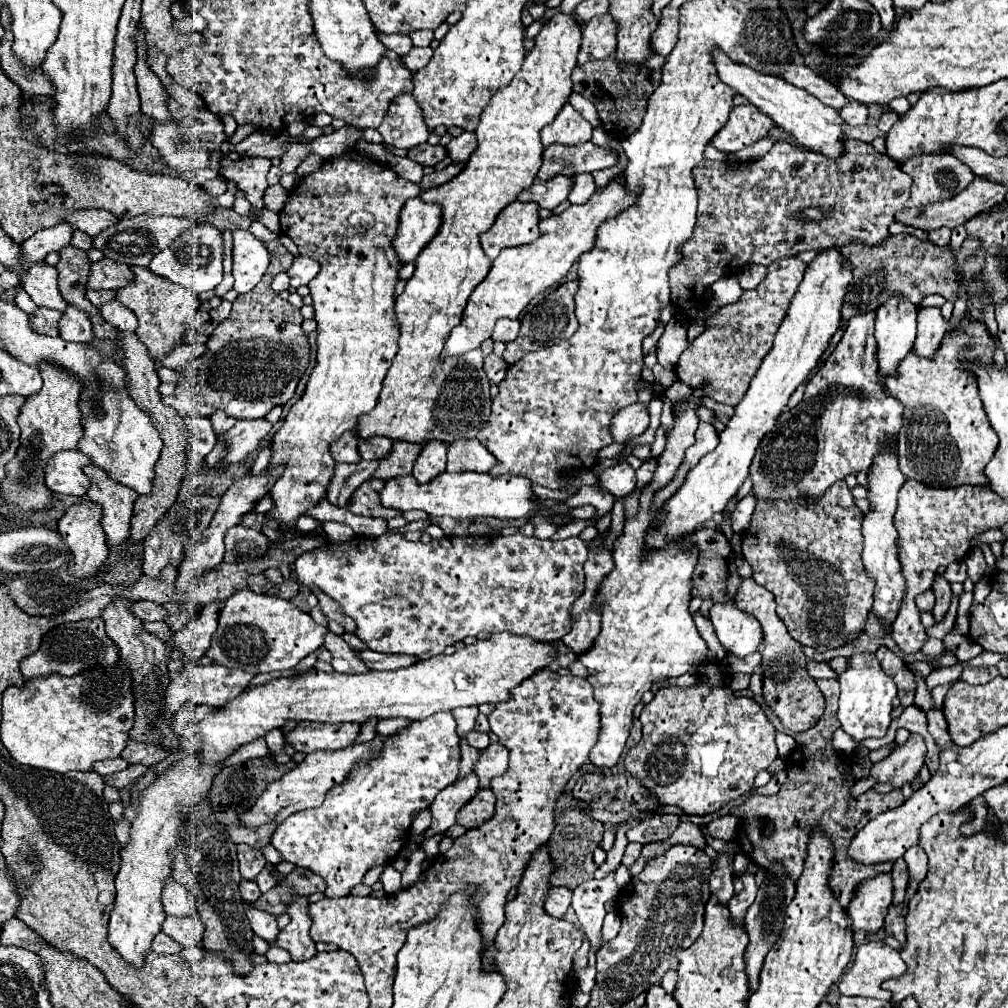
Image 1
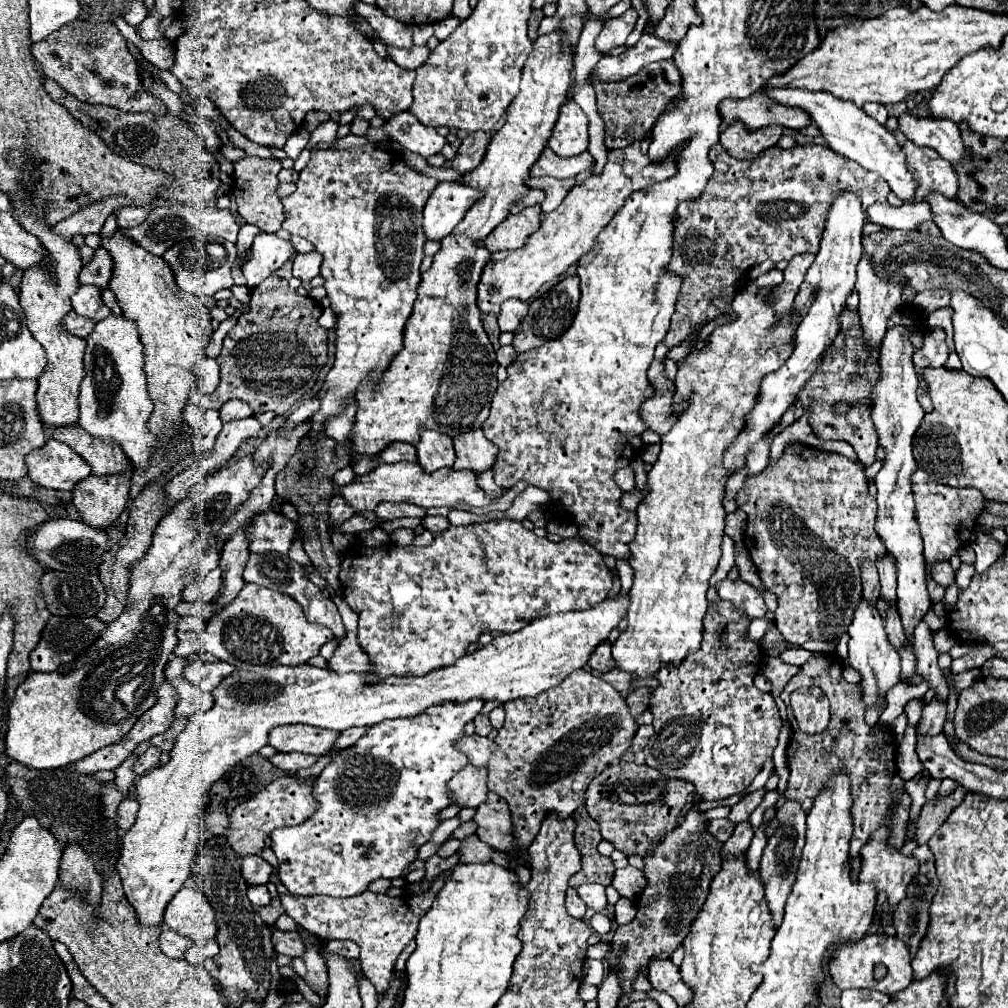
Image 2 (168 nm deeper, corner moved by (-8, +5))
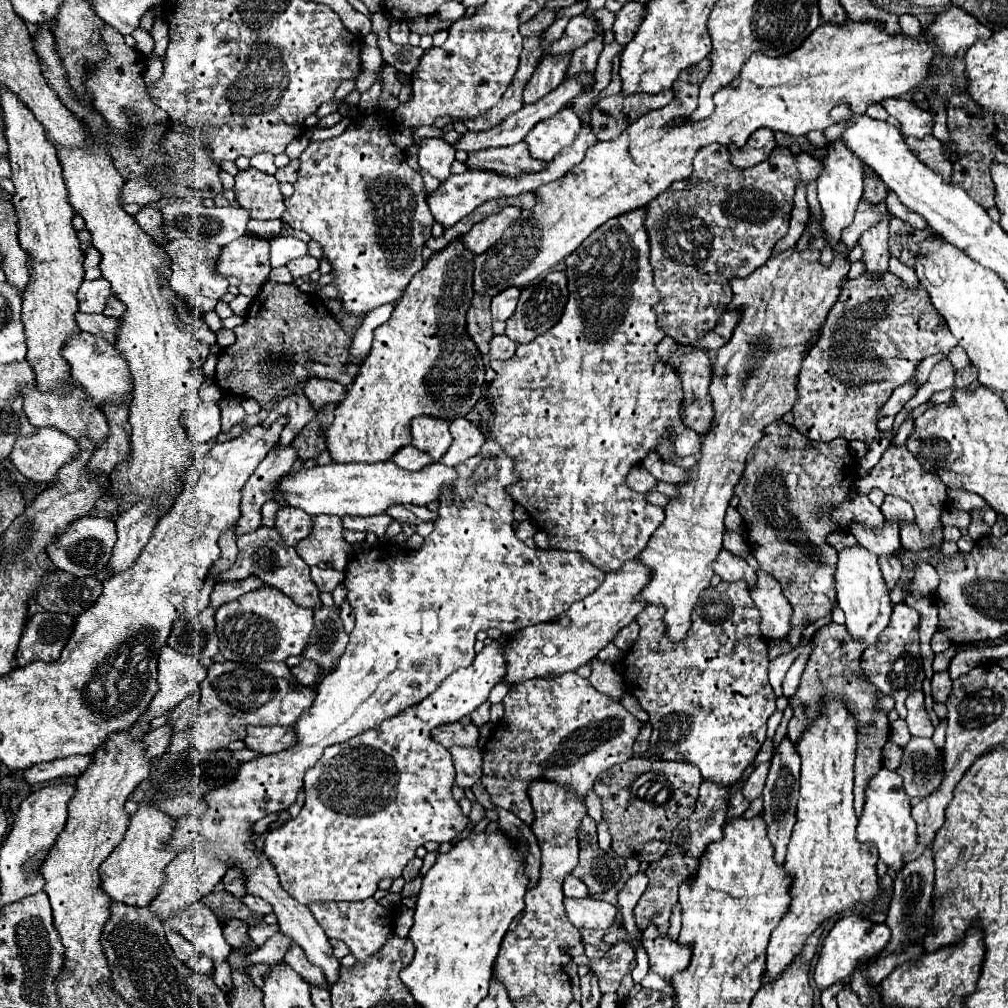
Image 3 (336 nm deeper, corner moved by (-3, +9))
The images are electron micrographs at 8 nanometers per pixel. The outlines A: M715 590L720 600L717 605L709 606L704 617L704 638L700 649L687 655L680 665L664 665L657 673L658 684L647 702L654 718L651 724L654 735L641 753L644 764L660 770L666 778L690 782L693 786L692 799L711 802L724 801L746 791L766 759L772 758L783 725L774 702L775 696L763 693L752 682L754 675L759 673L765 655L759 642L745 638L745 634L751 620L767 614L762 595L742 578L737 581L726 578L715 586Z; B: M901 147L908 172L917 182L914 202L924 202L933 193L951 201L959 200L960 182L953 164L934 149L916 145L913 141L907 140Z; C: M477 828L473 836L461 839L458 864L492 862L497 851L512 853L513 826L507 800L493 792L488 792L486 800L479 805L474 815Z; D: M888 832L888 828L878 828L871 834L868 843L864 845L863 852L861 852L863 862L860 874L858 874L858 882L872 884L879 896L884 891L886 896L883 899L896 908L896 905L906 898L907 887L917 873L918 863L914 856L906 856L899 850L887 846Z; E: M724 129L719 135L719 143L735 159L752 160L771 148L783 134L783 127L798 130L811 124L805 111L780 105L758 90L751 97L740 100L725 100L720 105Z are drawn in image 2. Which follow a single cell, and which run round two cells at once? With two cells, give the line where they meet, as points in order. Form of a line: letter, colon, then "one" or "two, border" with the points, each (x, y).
A: two, border (720, 600), (726, 600), (734, 608), (751, 619)
B: one
C: two, border (474, 835), (485, 843), (495, 850)
D: one
E: two, border (724, 126), (734, 120), (739, 120), (746, 127), (750, 128), (774, 124), (783, 126)

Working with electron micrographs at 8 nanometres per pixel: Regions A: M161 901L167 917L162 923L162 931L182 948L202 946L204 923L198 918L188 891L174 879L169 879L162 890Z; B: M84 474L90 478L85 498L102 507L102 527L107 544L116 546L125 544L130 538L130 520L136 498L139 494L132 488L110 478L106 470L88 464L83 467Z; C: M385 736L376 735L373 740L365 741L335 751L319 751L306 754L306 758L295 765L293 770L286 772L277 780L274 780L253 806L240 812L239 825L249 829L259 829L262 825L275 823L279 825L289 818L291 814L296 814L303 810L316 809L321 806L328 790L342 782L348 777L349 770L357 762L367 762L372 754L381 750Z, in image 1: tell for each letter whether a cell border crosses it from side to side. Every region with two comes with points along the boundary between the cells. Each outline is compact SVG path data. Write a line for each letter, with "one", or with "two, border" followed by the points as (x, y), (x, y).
A: two, border (167, 917), (194, 916), (197, 918)
B: one
C: one

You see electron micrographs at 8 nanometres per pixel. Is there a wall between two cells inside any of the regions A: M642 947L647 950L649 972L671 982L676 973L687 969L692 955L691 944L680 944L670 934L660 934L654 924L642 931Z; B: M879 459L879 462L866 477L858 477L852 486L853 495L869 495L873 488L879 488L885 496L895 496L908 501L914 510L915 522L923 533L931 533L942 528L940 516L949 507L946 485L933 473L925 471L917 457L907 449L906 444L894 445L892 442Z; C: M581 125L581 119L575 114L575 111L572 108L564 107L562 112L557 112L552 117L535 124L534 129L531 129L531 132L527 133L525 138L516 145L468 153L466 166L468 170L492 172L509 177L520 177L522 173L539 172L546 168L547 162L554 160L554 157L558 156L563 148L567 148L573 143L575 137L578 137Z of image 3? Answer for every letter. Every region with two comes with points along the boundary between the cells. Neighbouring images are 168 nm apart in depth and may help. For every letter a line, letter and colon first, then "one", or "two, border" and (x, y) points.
A: one
B: one
C: two, border (523, 140), (528, 148), (528, 152), (533, 157), (546, 162)

